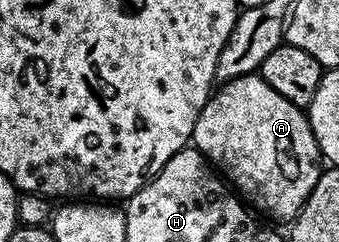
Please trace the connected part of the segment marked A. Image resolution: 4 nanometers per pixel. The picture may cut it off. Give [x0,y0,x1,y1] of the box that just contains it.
[191,74,321,221]

